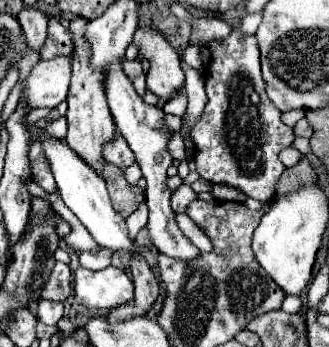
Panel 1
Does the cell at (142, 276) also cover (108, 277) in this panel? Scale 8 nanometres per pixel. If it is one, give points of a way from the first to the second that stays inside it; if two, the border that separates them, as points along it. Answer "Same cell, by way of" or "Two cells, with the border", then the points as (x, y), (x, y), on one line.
Two cells, with the border (109, 312), (113, 312), (114, 309), (123, 307), (135, 299), (134, 282), (129, 275), (129, 271)

